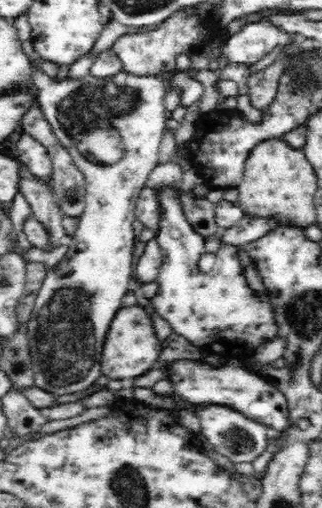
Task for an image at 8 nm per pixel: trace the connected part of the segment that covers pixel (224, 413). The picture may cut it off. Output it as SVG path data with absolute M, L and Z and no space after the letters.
M210 405L198 413L201 426L201 434L207 438L218 450L220 455L225 456L231 463L253 462L267 448L267 438L270 428L253 421L241 412L235 411L224 405Z

